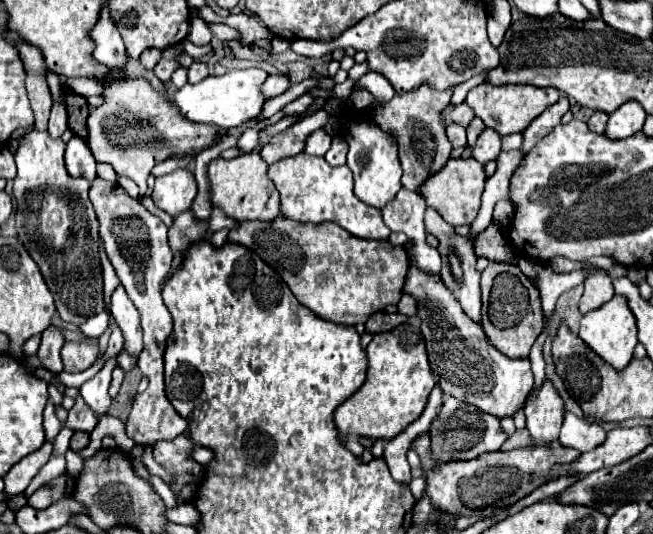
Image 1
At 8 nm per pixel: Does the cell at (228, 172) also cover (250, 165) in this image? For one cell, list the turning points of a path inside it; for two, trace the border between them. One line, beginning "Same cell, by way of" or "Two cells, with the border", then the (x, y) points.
Same cell, by way of (239, 170)

